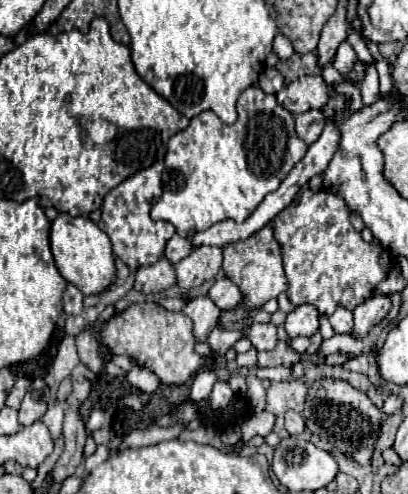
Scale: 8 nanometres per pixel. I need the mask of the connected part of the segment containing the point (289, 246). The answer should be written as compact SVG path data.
M304 190L296 202L274 218L274 228L290 284L288 298L294 306L312 304L320 314L332 314L338 306L354 310L364 300L372 298L376 286L390 274L390 252L364 242L360 232L350 224L344 200L332 196L328 190Z

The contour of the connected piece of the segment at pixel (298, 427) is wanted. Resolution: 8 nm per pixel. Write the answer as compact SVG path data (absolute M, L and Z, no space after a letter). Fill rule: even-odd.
M288 410L286 412L286 430L292 434L292 436L300 436L304 432L304 418L294 412L294 410Z

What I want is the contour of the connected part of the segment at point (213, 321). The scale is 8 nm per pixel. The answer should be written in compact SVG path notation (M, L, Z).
M192 298L182 308L182 314L186 314L192 320L192 332L196 342L206 342L208 334L218 326L222 310L216 308L216 304L210 298Z

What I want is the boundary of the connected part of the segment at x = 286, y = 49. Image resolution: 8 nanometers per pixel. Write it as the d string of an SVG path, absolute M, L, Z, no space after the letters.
M278 34L278 36L274 38L274 54L276 54L280 60L286 60L286 58L290 58L290 56L294 54L292 44L290 44L290 40L288 40L286 36Z

